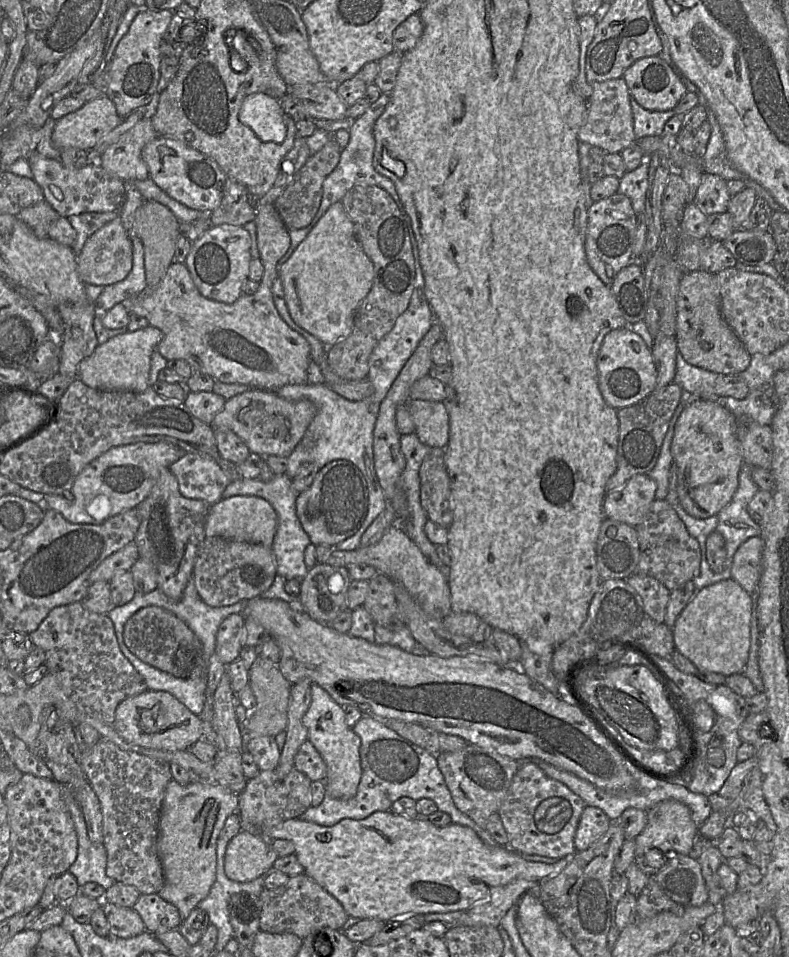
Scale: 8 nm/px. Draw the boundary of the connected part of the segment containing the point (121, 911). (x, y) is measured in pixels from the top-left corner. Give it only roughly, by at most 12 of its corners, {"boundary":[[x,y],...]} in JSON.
{"boundary":[[102,901],[110,936],[146,931],[133,909]]}

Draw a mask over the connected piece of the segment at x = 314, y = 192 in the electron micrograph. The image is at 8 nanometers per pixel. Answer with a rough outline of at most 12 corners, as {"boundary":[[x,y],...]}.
{"boundary":[[331,135],[274,207],[288,230],[312,222],[342,150]]}

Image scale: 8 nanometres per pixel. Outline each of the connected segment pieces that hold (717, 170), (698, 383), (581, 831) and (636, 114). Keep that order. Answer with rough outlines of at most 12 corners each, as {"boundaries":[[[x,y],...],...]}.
{"boundaries":[[[706,108],[711,134],[702,171],[725,181],[748,177],[727,159],[723,134]],[[677,352],[673,383],[700,398],[725,375],[692,366]],[[586,806],[576,829],[576,851],[588,849],[610,826],[599,808]],[[633,98],[630,102],[635,142],[662,135],[675,115],[649,111]]]}

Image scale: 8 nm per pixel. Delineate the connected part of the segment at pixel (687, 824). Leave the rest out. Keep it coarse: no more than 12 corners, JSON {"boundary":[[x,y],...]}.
{"boundary":[[673,799],[647,811],[634,839],[634,863],[649,877],[655,851],[686,856],[698,827]]}

